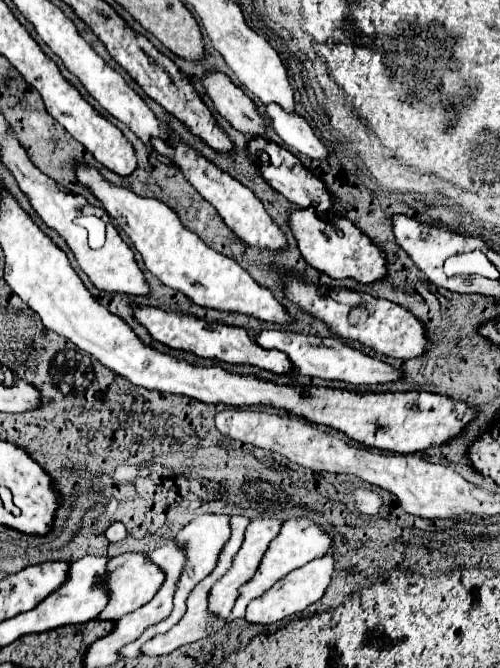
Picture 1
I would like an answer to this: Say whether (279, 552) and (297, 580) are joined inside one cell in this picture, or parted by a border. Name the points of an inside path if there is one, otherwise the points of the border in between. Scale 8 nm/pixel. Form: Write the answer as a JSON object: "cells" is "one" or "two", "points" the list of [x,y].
{"cells":"two","points":[[260,596],[263,596],[269,588],[272,588],[272,585],[279,582],[289,572],[302,568],[305,564],[326,556],[327,553]]}

